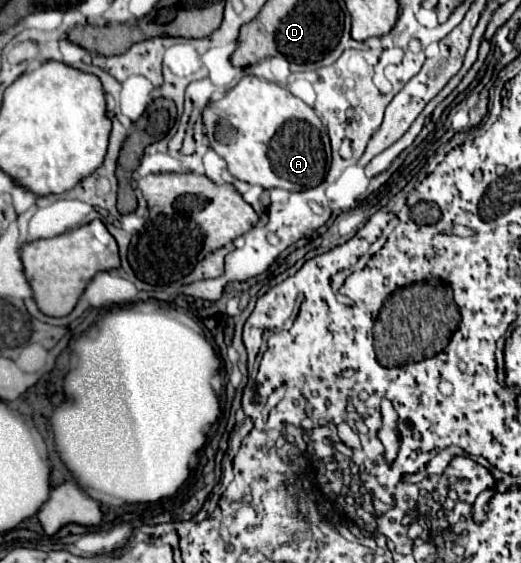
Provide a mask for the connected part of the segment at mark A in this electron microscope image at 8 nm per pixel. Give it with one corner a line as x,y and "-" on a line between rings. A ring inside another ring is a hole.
245,76
221,100
207,104
203,124
211,148
227,162
237,180
263,188
307,190
321,184
327,174
331,146
321,118
279,84

